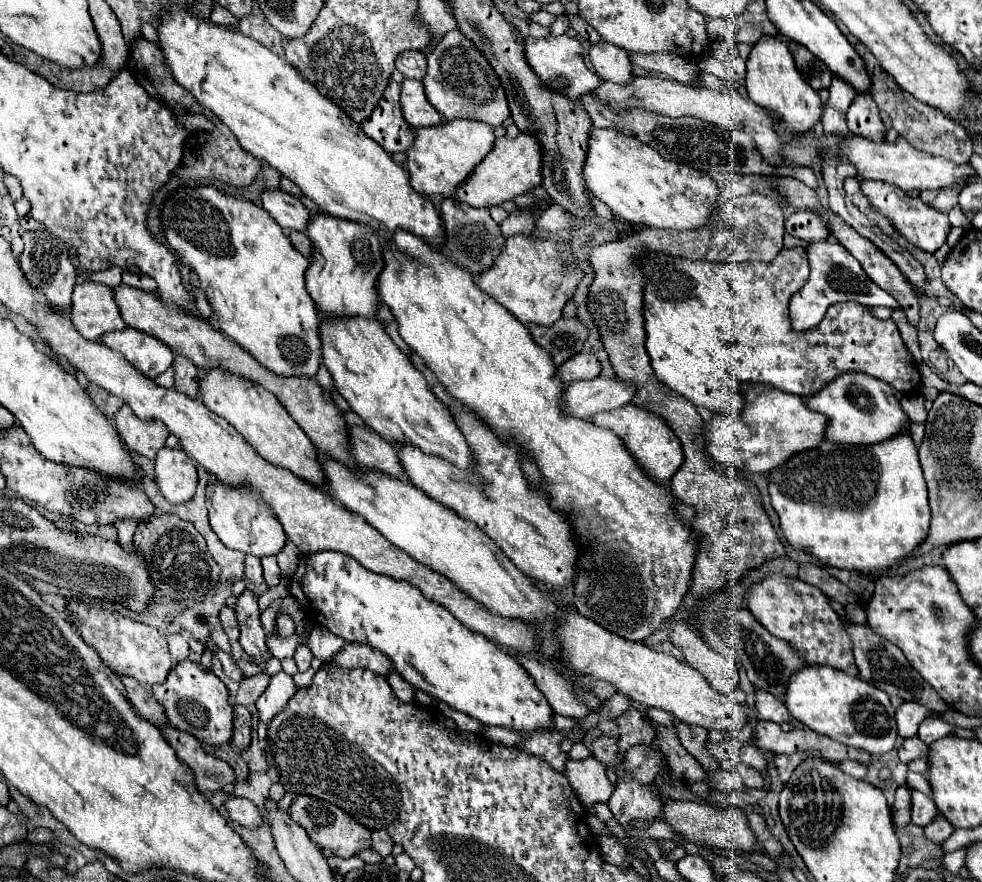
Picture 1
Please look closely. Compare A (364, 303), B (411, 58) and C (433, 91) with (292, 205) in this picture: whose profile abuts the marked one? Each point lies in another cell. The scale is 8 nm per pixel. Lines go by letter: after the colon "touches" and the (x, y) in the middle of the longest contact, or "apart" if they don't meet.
A: touches (309, 223)
B: apart
C: apart

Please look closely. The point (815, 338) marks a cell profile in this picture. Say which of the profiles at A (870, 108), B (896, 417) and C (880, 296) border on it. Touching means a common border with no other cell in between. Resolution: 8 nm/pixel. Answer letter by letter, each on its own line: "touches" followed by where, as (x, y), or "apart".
A: apart
B: touches (855, 372)
C: touches (827, 307)

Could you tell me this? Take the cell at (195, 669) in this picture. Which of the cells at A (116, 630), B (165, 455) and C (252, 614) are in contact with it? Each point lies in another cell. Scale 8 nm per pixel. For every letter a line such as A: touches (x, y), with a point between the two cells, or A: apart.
A: touches (165, 677)
B: apart
C: apart

